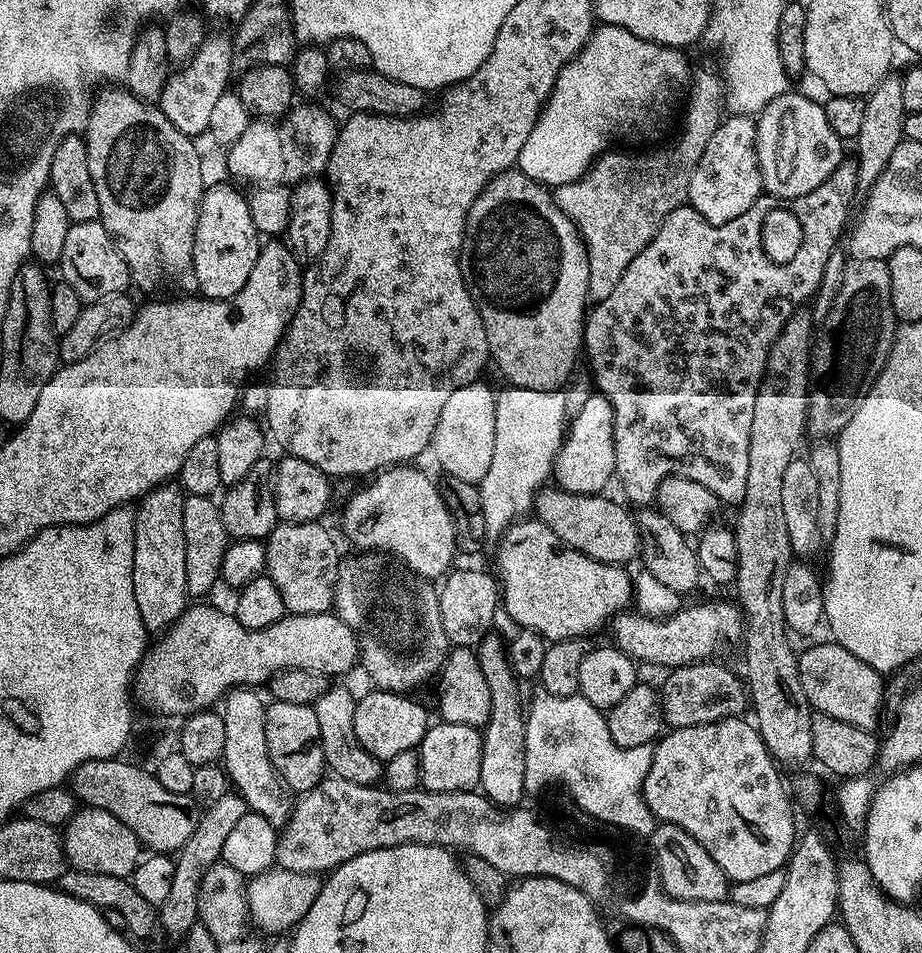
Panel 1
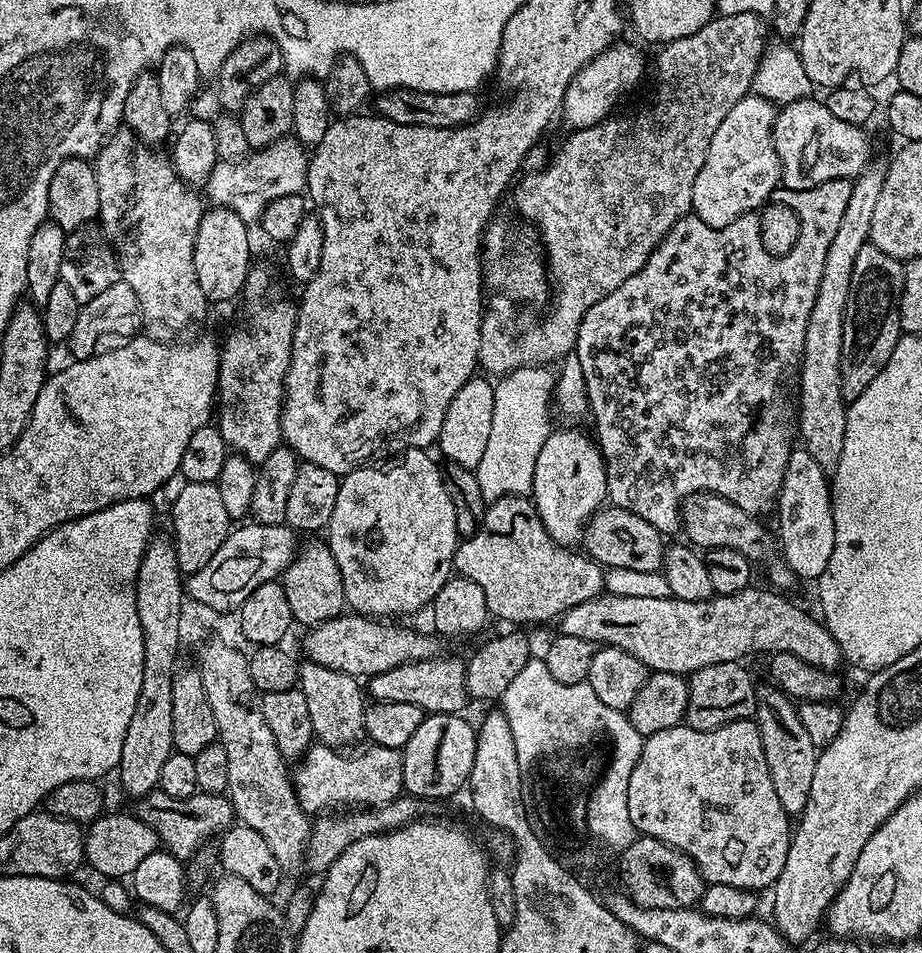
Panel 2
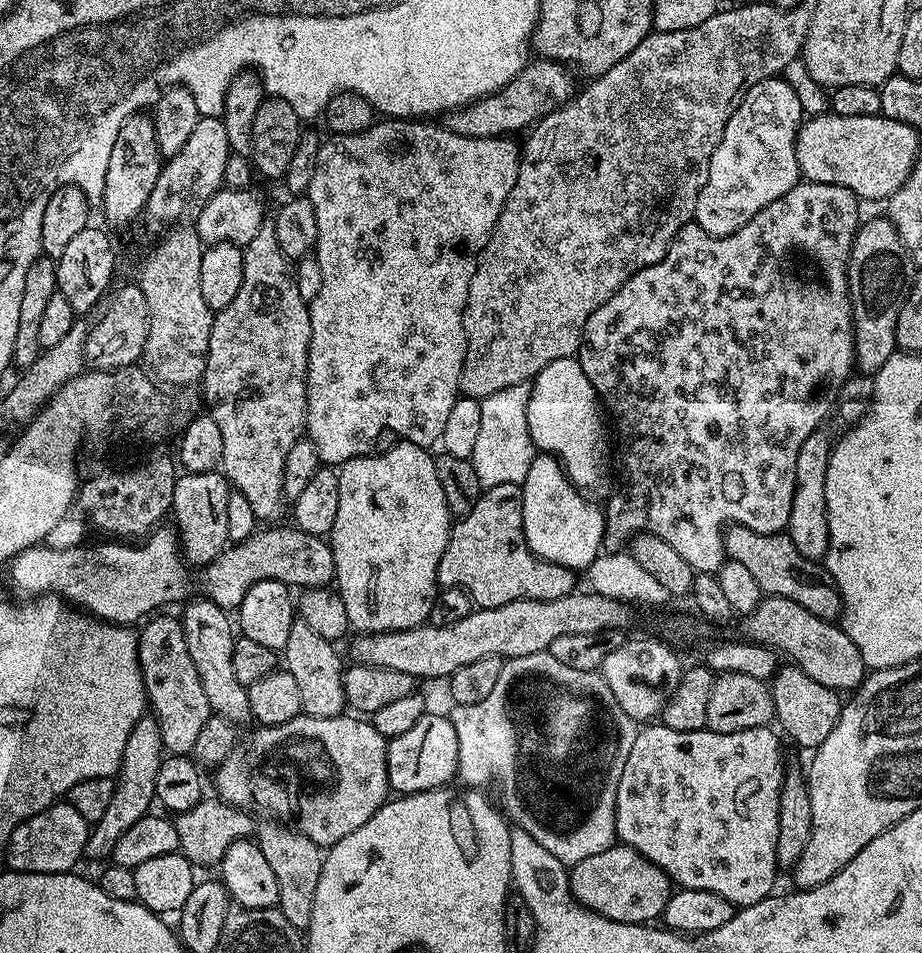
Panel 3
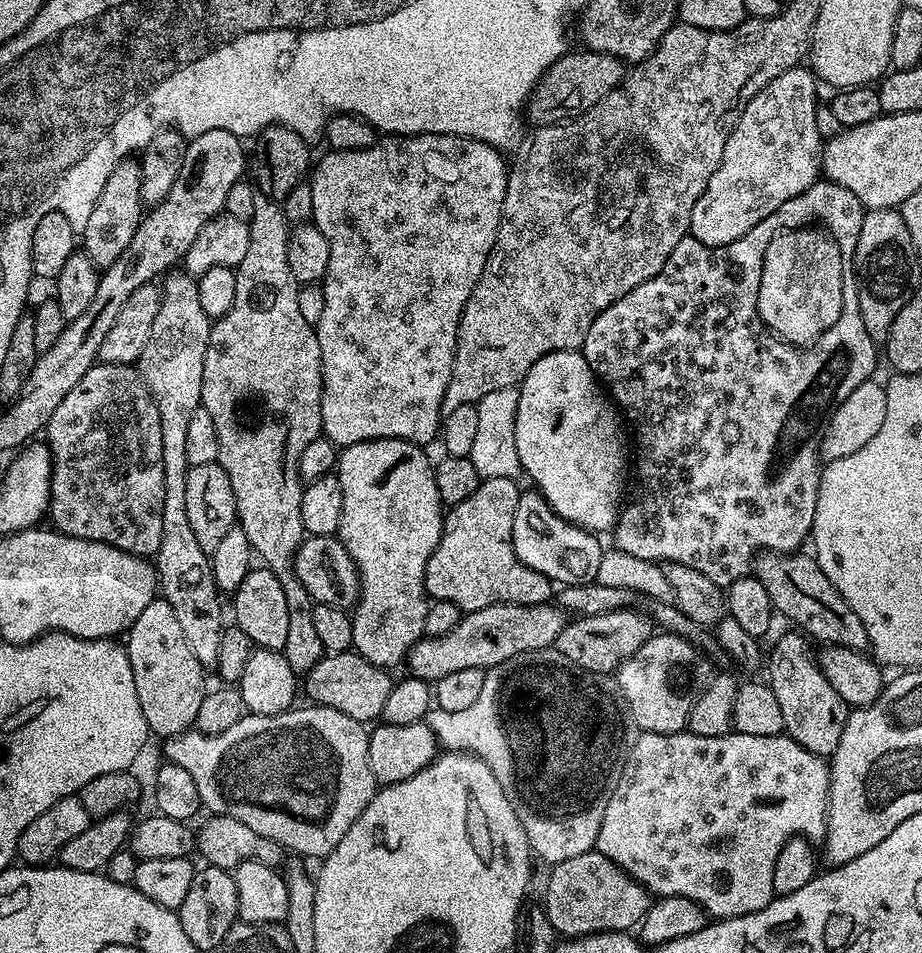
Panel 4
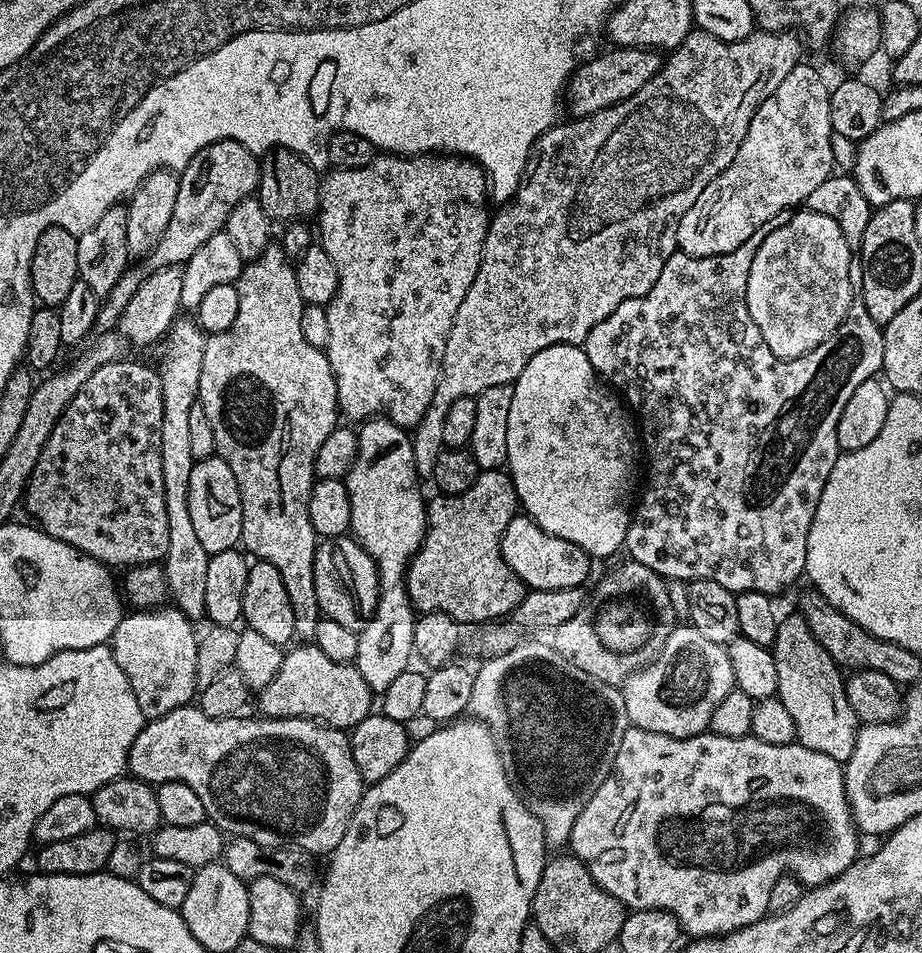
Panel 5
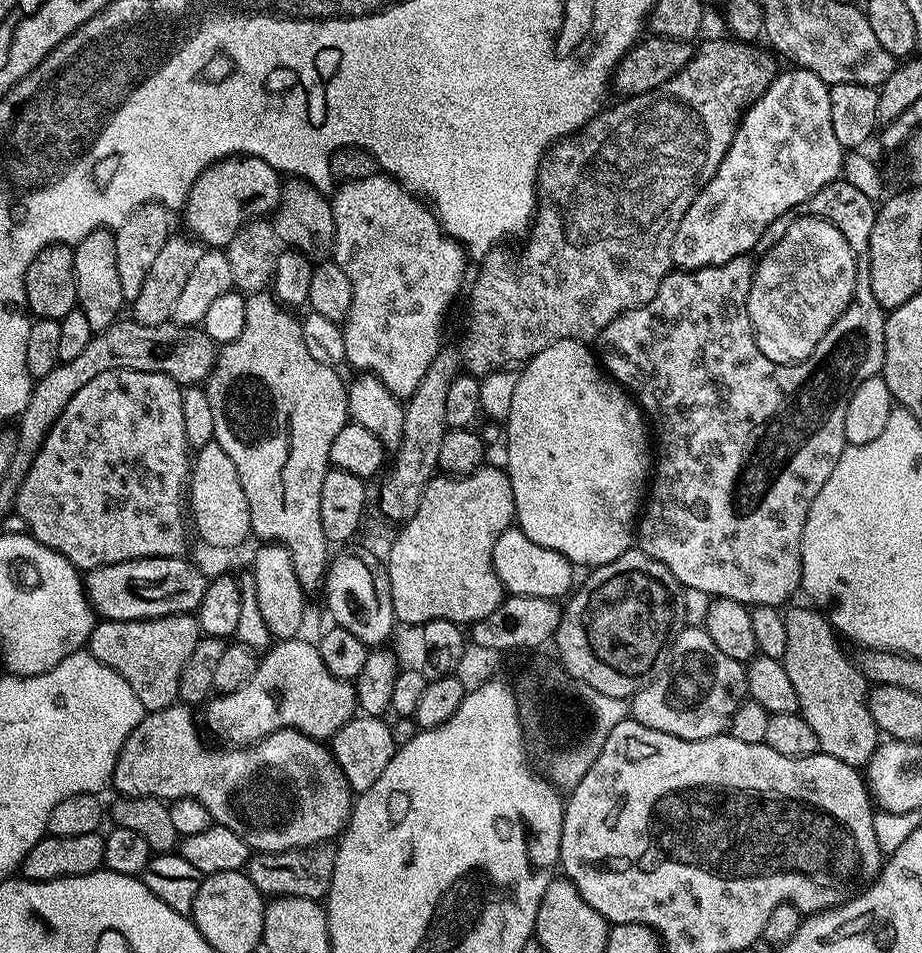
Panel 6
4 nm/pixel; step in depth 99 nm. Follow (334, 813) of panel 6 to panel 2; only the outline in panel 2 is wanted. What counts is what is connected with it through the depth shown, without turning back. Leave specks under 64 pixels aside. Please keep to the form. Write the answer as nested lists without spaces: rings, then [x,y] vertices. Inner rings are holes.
[[[313,743],[294,768],[294,787],[302,810],[309,814],[328,814],[333,810],[375,810],[399,798],[404,792],[403,751],[373,743],[367,747],[344,751]]]

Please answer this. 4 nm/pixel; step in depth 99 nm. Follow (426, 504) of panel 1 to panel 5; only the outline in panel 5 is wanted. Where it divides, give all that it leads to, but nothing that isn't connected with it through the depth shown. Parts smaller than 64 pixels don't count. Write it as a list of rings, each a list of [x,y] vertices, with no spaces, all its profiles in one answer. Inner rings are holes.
[[[373,418],[359,425],[356,437],[358,454],[346,477],[350,494],[350,522],[352,523],[350,532],[375,562],[380,591],[377,594],[377,606],[373,616],[358,632],[358,654],[354,663],[358,674],[366,678],[368,687],[373,693],[383,694],[386,686],[390,686],[390,682],[398,679],[398,674],[409,671],[411,664],[408,663],[414,660],[414,626],[418,613],[408,597],[406,573],[413,556],[424,541],[424,535],[428,529],[428,510],[426,496],[420,493],[422,480],[416,475],[411,435],[405,429],[399,428],[393,420]]]

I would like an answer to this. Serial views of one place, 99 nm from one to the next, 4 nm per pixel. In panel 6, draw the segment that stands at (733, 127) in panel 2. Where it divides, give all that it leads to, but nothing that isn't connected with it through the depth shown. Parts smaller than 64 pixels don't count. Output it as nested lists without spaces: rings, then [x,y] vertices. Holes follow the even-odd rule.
[[[795,66],[789,67],[789,69],[789,72],[781,71],[770,87],[753,104],[748,105],[746,111],[740,117],[740,123],[736,125],[736,133],[732,139],[730,150],[726,150],[726,154],[722,158],[714,178],[710,178],[710,182],[696,195],[694,202],[690,202],[690,210],[686,210],[686,214],[678,226],[678,234],[674,234],[672,262],[677,269],[709,268],[710,266],[718,266],[719,264],[730,262],[730,258],[749,255],[755,249],[758,238],[762,238],[766,226],[770,226],[770,222],[774,222],[774,218],[778,218],[787,212],[792,212],[796,208],[799,209],[807,200],[814,198],[814,194],[818,194],[818,190],[822,190],[822,186],[841,179],[846,150],[838,142],[838,138],[834,134],[834,125],[830,123],[829,85],[824,84],[822,78],[818,78],[818,74],[814,74],[810,70]]]

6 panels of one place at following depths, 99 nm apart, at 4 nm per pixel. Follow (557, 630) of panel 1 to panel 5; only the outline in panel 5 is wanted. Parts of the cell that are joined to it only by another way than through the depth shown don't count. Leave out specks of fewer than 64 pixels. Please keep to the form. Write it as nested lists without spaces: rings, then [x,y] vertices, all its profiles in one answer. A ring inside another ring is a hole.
[[[484,470],[479,478],[462,494],[445,496],[436,494],[426,504],[428,510],[428,529],[422,546],[412,558],[406,573],[408,597],[417,613],[445,612],[450,614],[461,626],[476,624],[483,626],[501,618],[511,617],[512,611],[522,602],[526,591],[524,583],[506,566],[502,558],[500,543],[508,521],[518,515],[516,482],[504,470]]]

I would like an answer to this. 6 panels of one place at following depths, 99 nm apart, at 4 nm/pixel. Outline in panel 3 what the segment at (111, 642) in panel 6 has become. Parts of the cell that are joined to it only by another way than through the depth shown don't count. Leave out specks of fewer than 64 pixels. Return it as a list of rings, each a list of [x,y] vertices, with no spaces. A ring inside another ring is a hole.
[[[164,614],[153,615],[143,625],[145,628],[138,632],[138,659],[144,679],[144,695],[151,715],[160,724],[165,753],[188,756],[194,750],[194,742],[198,742],[202,726],[206,726],[214,713],[206,698],[206,690],[202,690],[198,670],[194,670],[190,650],[186,650],[183,623],[177,617],[175,620],[172,616],[160,615]]]

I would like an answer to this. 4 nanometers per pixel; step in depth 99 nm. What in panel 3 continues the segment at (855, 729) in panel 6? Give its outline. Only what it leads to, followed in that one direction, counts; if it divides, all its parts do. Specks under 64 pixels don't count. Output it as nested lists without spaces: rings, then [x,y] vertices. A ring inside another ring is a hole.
[[[788,662],[785,665],[785,668],[784,665],[777,667],[776,675],[770,681],[776,711],[775,723],[784,727],[783,735],[788,735],[798,747],[815,750],[822,742],[826,742],[830,730],[834,730],[838,722],[842,707],[841,697],[832,688],[822,686],[822,682],[814,682],[810,674],[806,674],[795,664]]]

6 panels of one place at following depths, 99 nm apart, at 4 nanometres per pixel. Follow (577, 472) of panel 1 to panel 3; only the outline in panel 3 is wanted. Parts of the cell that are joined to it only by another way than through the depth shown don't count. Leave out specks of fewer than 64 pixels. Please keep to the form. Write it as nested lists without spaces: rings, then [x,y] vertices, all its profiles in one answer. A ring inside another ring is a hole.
[[[552,454],[533,455],[530,470],[526,470],[522,490],[522,530],[528,549],[546,562],[571,568],[580,574],[588,569],[590,562],[604,548],[605,513],[587,500],[585,493],[577,488],[564,473],[564,466]]]

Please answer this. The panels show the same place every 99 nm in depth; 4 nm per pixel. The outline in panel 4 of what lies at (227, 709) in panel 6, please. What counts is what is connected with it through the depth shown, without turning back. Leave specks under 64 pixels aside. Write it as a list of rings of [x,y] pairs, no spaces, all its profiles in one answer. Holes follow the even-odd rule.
[[[355,650],[325,654],[303,677],[302,688],[308,691],[309,701],[321,704],[361,722],[375,721],[382,717],[382,706],[394,683],[385,669],[366,662]]]

